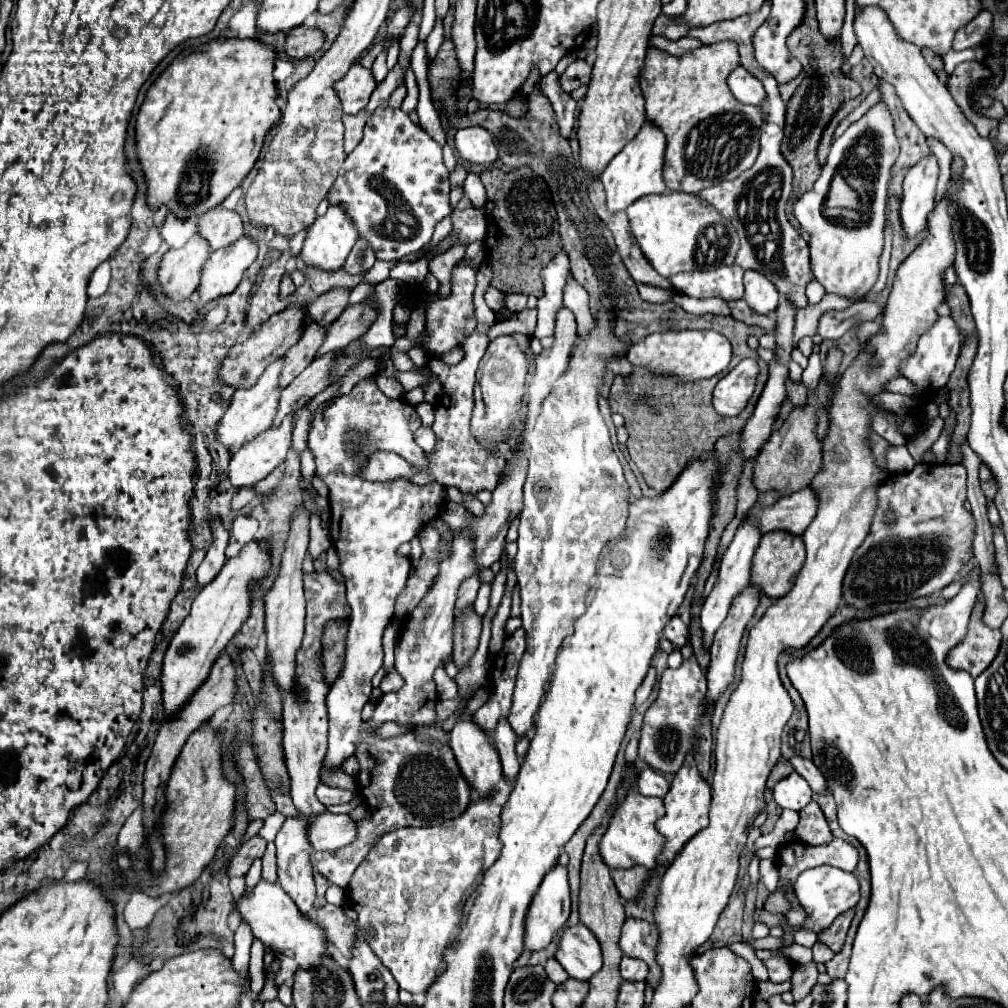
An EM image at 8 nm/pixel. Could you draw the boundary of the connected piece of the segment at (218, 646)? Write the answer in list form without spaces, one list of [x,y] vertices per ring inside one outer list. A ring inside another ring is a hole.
[[[248,542],[236,558],[230,558],[220,574],[206,584],[196,600],[192,602],[192,612],[178,628],[172,638],[162,666],[162,698],[166,716],[174,716],[192,692],[206,680],[216,656],[230,642],[230,638],[240,630],[240,626],[250,616],[250,584],[266,576],[270,568],[270,554],[262,544]]]

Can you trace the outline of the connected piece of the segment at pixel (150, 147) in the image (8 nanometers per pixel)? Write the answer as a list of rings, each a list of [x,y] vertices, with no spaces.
[[[232,38],[232,40],[212,40],[208,52],[194,52],[188,58],[176,58],[166,70],[164,74],[160,74],[160,78],[148,88],[144,104],[140,106],[140,112],[136,116],[136,160],[140,162],[142,174],[144,174],[144,182],[148,186],[146,190],[146,204],[148,208],[156,210],[160,206],[166,206],[176,218],[180,220],[188,220],[192,216],[200,216],[204,212],[208,212],[210,208],[216,208],[224,202],[224,198],[242,184],[242,180],[246,178],[246,174],[252,170],[254,162],[258,160],[258,154],[262,150],[264,144],[264,136],[266,132],[280,120],[280,108],[276,104],[276,82],[272,78],[272,70],[274,70],[274,60],[276,60],[276,52],[272,52],[268,46],[264,46],[262,42],[254,40],[254,38]]]

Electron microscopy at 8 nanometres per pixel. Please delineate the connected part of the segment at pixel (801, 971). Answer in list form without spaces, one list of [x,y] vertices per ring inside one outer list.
[[[814,962],[810,964],[800,964],[794,968],[794,976],[792,976],[792,996],[794,996],[794,1002],[802,1000],[804,996],[810,994],[812,986],[816,984],[816,978],[818,978],[818,968]]]

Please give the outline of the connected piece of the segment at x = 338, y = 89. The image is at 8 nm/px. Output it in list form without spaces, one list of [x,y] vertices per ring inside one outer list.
[[[354,64],[344,78],[334,82],[334,92],[338,94],[342,102],[344,114],[358,114],[370,100],[370,94],[376,88],[376,82],[372,78],[372,72],[368,68],[362,68]]]

